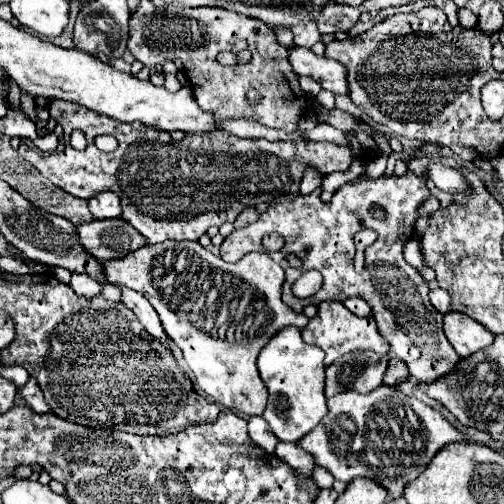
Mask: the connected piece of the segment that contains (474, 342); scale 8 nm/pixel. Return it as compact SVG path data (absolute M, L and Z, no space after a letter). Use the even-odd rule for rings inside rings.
M459 312L445 314L443 332L445 332L449 344L455 348L455 352L461 358L487 348L495 340L495 336L491 332L487 332L487 328L483 328L479 322L467 318Z

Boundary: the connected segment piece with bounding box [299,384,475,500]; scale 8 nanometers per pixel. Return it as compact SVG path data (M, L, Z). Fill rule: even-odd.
M379 386L369 394L359 392L341 392L327 400L327 416L321 420L323 426L313 428L303 440L299 440L299 446L309 452L317 466L327 468L335 480L351 482L353 478L371 478L379 484L383 484L389 492L389 500L395 500L403 494L403 488L407 482L415 480L423 468L431 462L435 452L439 452L445 444L451 442L475 442L471 436L461 434L457 428L453 428L443 416L429 408L427 404L419 402L417 398L405 396L395 386Z

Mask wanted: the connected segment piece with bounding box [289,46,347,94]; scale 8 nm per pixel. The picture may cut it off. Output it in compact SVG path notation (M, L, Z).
M293 46L289 48L289 64L295 74L309 76L321 88L331 90L333 94L347 94L347 74L343 70L343 64L337 60L317 56L307 48Z

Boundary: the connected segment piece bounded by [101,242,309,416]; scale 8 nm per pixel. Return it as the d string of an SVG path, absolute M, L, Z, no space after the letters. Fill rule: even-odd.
M159 242L159 244L147 244L147 246L139 248L137 252L131 252L131 254L127 254L127 256L119 258L119 260L105 260L105 262L101 262L101 264L103 264L103 276L107 276L107 282L109 282L109 284L127 286L127 288L131 288L131 290L135 290L135 292L141 292L141 294L151 302L151 306L157 310L157 314L159 314L159 318L161 318L161 324L163 324L165 332L167 332L169 338L181 348L187 366L193 370L193 374L195 374L195 378L197 378L197 384L201 386L201 390L203 390L211 400L223 404L225 408L235 408L235 410L239 410L239 412L243 412L243 414L247 414L247 416L261 416L261 414L263 414L269 394L267 394L267 388L265 388L265 384L263 384L263 380L261 380L261 376L259 376L259 372L257 372L257 364L255 364L255 362L257 362L257 356L259 356L259 350L261 350L261 348L271 340L271 336L275 336L275 332L279 332L281 328L285 328L285 326L299 326L299 328L305 328L307 322L309 322L307 316L297 314L297 312L293 312L291 308L287 308L287 304L283 304L283 300L281 300L281 284L283 284L283 280L285 280L285 274L283 274L283 268L281 268L275 260L271 260L267 254L247 254L247 256L245 256L245 282L243 282L237 274L229 274L229 264L225 264L219 256L213 256L213 254L211 254L209 250L205 250L199 242ZM219 270L225 272L223 276L229 278L229 314L203 314L205 304L207 304L207 292L209 292L211 286L213 286L213 272L219 272ZM243 292L245 292L245 324L231 324L231 322L241 322L241 320L243 320L243 306L239 308L239 304L243 302Z

